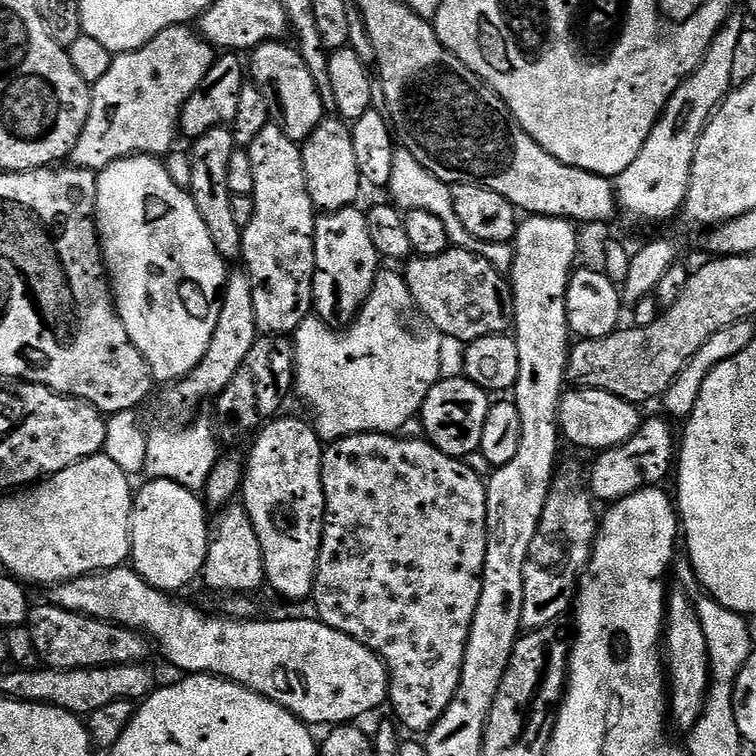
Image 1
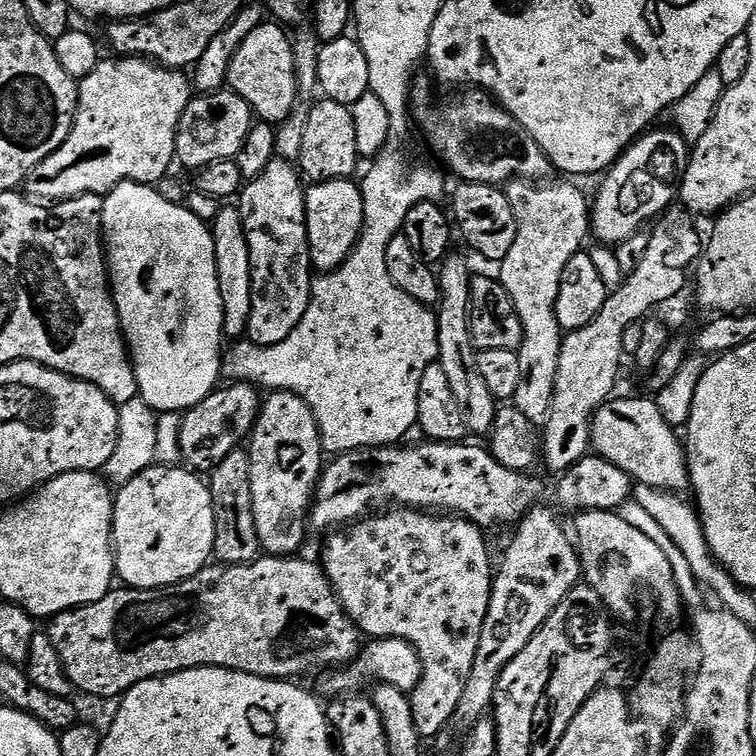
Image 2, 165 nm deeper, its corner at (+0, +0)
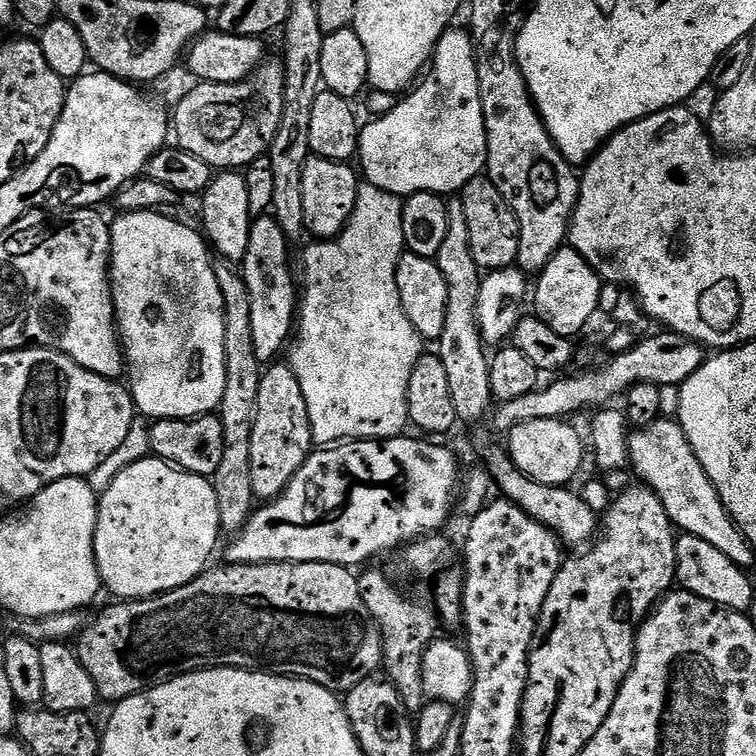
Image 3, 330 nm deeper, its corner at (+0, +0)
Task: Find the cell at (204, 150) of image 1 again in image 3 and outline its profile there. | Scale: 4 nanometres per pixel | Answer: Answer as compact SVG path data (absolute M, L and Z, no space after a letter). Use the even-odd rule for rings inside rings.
M265 59L264 63L246 80L233 84L195 85L180 100L174 112L174 140L194 158L202 158L214 170L244 170L260 156L267 153L274 142L274 134L278 134L278 126L282 123L282 94L284 93L284 65L279 59Z

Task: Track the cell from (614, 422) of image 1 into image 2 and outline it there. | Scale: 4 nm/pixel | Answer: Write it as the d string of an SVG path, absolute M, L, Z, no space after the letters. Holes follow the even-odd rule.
M613 398L596 411L592 420L592 448L595 455L618 466L636 484L683 493L689 487L686 448L677 429L666 422L655 399L619 400Z

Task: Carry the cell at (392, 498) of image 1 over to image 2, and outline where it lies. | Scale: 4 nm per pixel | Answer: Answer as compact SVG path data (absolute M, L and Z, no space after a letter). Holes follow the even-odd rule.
M396 506L391 510L384 510L379 514L372 514L363 520L355 521L351 526L333 531L327 537L329 540L324 544L323 570L332 583L332 589L336 591L336 597L339 598L340 605L344 607L353 624L360 629L365 637L382 640L402 638L414 646L414 650L422 662L422 678L410 695L412 709L414 710L414 726L418 726L418 734L422 738L428 738L428 736L429 738L435 738L440 735L440 732L450 722L454 710L458 710L458 701L462 698L462 690L466 690L466 686L470 682L470 670L474 667L474 654L478 654L478 642L482 638L482 626L486 622L494 579L494 560L492 564L491 558L488 557L488 544L484 541L484 536L485 533L478 525L455 514L433 514L428 510Z

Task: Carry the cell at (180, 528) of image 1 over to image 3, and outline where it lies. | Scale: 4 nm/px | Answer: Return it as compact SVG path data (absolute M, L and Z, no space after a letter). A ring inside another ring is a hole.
M149 458L134 462L134 466L126 466L114 482L102 493L98 500L100 509L98 510L98 522L96 523L96 533L94 534L94 552L96 554L96 565L100 574L101 585L113 592L117 601L144 600L147 596L160 596L163 592L169 592L175 588L181 588L190 583L195 576L209 567L208 559L212 556L212 551L216 548L216 539L222 536L220 531L220 519L218 518L218 498L214 498L214 486L207 476L199 476L193 472L183 472L180 468L175 468L167 460L159 458Z

